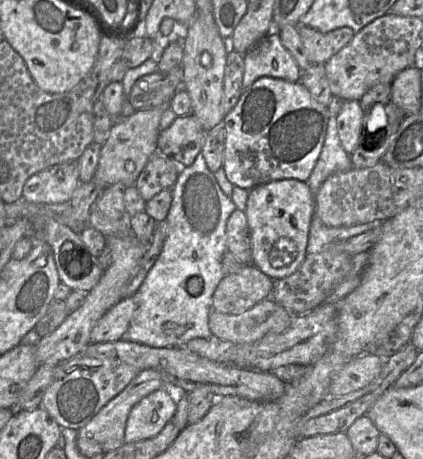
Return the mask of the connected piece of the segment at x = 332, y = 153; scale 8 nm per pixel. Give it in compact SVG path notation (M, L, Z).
M329 116L322 150L306 183L315 195L330 175L351 168L353 168L351 156L345 152L339 139L337 118Z

